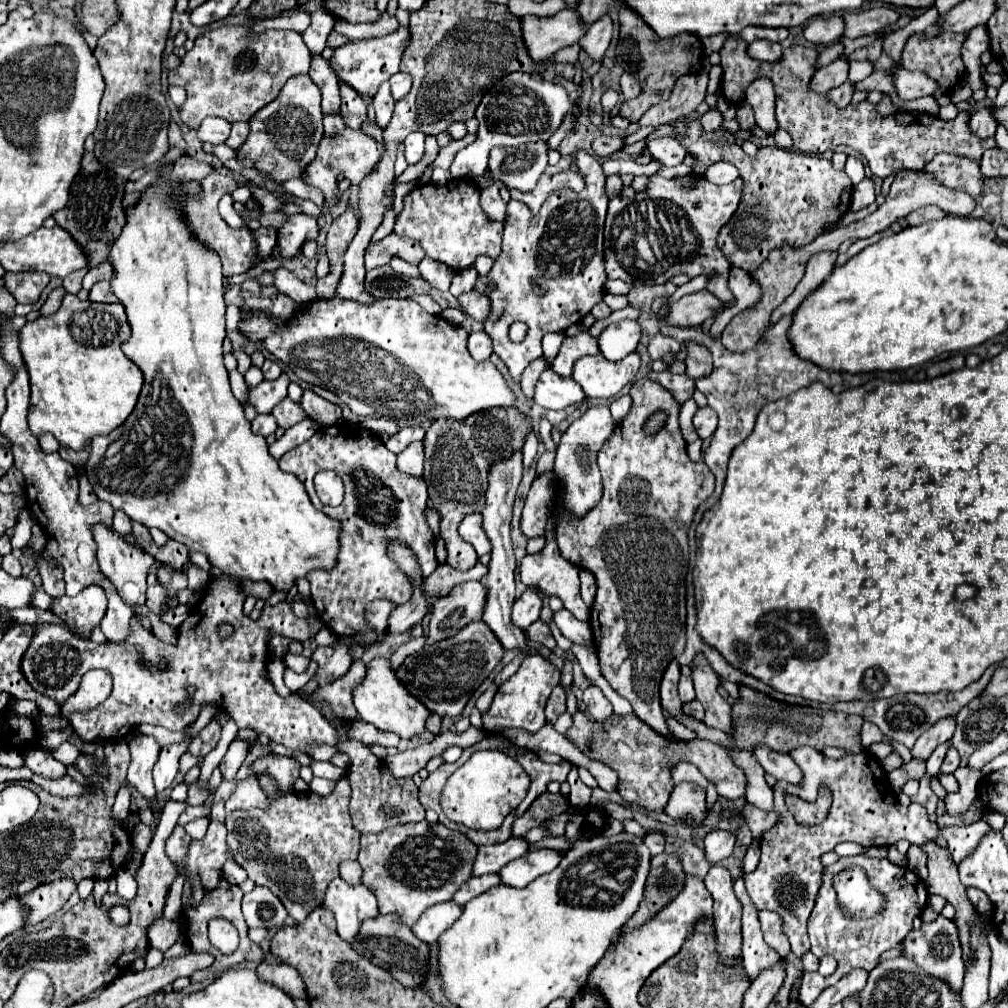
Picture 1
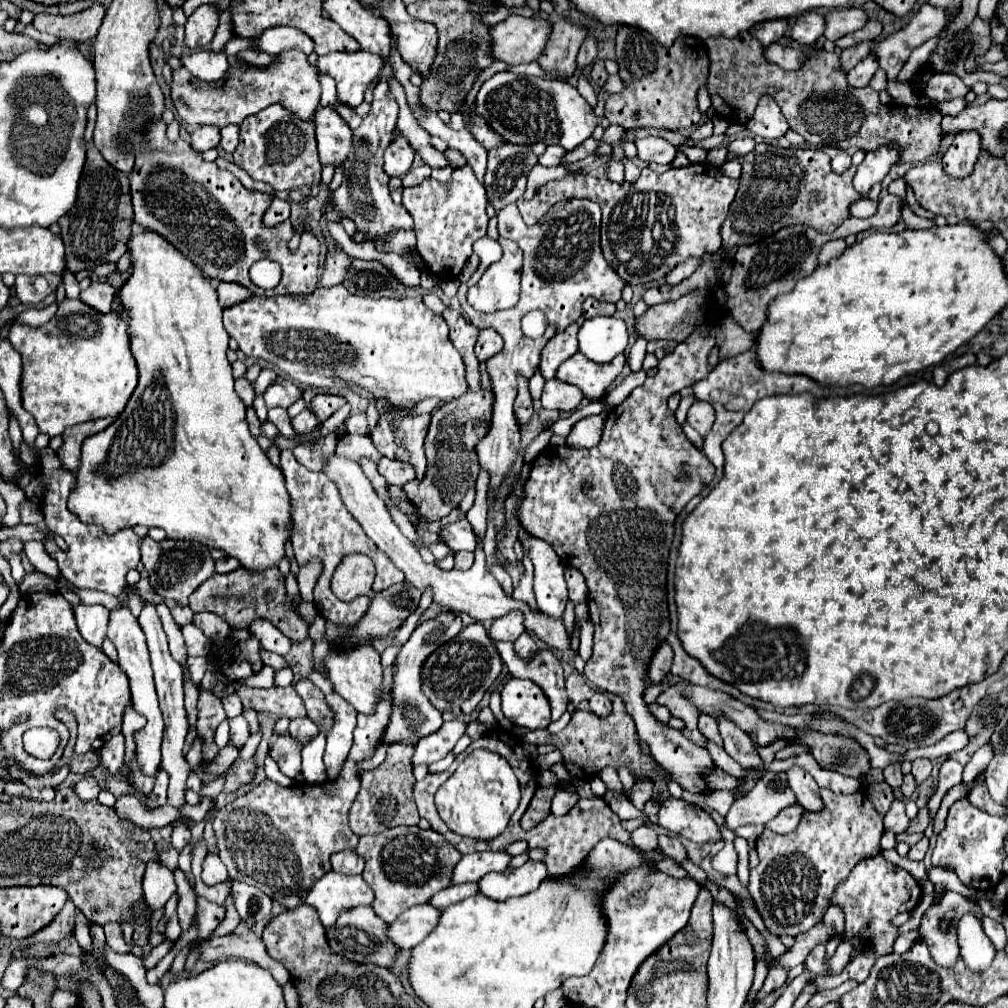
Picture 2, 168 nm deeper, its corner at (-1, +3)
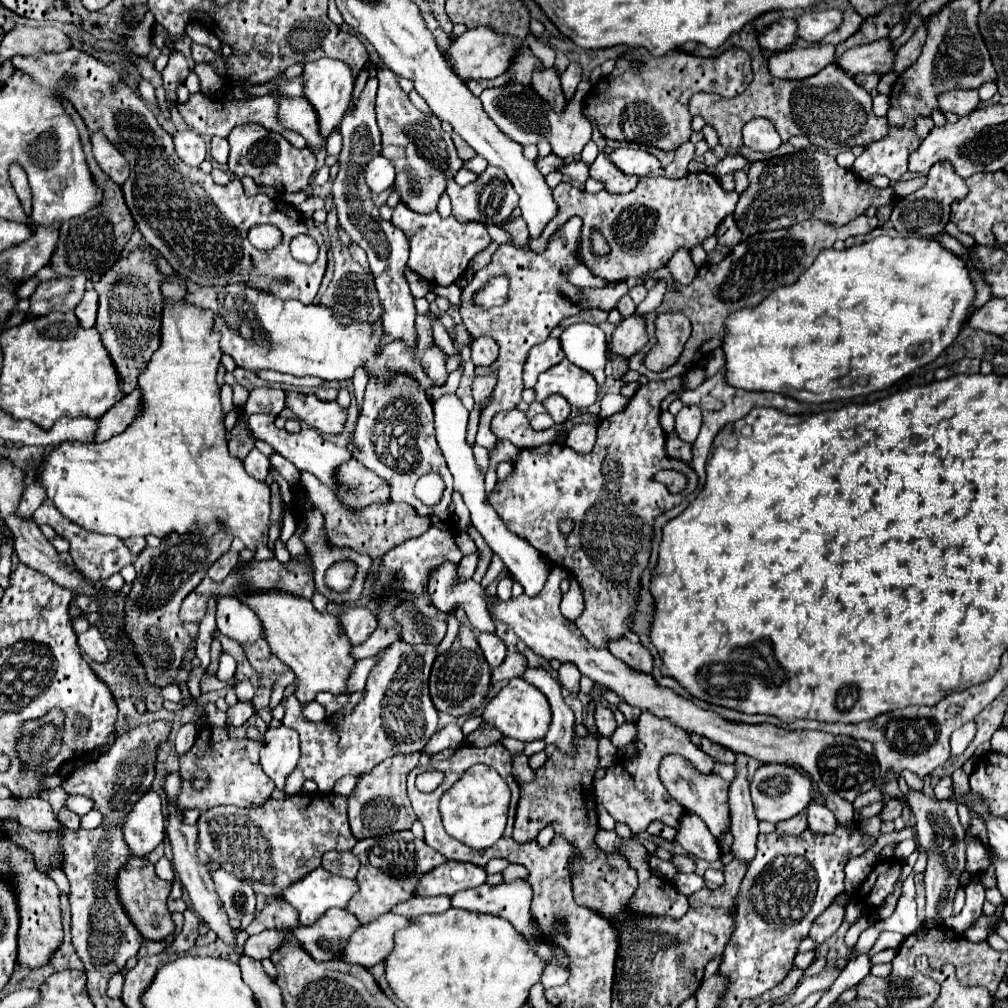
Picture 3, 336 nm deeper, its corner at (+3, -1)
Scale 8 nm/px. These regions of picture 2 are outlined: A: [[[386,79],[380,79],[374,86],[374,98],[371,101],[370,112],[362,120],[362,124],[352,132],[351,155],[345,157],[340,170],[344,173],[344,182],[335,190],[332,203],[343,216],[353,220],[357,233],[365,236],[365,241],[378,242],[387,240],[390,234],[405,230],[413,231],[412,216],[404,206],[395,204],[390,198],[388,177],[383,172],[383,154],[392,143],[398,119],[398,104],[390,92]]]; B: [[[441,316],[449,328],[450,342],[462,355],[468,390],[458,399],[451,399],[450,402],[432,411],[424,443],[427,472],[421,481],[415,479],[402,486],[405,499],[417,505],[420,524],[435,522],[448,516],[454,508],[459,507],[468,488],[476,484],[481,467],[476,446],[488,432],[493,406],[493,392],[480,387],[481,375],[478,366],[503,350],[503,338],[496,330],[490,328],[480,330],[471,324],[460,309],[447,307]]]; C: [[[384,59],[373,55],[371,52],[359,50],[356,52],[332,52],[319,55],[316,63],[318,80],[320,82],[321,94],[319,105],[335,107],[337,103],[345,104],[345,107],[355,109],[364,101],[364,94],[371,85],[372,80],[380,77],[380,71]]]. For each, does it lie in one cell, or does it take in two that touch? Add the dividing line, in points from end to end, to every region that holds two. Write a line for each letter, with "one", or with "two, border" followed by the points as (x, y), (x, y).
A: one
B: two, border (480, 330), (474, 344), (474, 352), (480, 362)
C: two, border (319, 71), (323, 70), (334, 81), (337, 102)

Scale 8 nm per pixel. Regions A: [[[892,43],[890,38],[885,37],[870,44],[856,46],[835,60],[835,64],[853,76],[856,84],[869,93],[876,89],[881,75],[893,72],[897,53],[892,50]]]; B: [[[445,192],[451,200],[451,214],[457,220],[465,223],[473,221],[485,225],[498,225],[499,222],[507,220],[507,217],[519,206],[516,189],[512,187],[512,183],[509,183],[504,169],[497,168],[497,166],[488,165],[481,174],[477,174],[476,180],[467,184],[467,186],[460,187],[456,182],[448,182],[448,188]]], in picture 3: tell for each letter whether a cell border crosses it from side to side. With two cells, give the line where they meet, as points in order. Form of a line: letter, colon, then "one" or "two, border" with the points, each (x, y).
A: two, border (880, 75), (877, 73), (859, 72), (853, 77)
B: one

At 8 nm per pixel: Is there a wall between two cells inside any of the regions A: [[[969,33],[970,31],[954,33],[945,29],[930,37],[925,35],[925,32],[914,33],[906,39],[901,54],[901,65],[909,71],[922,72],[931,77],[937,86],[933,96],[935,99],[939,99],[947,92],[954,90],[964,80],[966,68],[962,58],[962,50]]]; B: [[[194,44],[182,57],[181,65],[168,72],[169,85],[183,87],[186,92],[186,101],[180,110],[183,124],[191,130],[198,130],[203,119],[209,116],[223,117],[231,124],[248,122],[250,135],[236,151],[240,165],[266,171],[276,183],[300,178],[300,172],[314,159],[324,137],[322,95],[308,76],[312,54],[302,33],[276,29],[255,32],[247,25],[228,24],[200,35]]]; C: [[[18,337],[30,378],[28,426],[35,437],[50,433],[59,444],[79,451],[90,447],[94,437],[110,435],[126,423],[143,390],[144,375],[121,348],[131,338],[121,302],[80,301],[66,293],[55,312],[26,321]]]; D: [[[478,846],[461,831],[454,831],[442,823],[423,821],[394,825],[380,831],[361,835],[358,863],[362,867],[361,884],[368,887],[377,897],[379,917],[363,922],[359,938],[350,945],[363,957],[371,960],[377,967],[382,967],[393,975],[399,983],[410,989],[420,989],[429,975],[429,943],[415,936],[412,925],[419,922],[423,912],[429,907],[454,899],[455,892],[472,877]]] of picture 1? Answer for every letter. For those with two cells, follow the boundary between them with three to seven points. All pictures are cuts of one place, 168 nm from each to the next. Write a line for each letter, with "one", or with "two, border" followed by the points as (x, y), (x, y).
A: one
B: two, border (307, 74), (293, 75), (281, 87), (276, 96), (247, 121)
C: one
D: two, border (380, 914), (394, 912), (403, 922), (411, 927)

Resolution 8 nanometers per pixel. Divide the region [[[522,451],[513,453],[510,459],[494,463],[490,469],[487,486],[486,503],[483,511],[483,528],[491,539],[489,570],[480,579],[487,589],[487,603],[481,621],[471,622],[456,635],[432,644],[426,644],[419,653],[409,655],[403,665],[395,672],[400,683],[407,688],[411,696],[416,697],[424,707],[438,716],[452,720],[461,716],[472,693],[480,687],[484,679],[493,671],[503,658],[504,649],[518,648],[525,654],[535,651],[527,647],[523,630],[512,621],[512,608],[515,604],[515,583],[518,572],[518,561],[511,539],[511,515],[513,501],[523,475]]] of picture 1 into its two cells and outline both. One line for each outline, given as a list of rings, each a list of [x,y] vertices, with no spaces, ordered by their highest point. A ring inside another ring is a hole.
[[[522,451],[513,453],[510,459],[503,462],[494,463],[490,469],[490,478],[487,486],[486,503],[483,511],[480,511],[483,517],[483,528],[487,532],[487,536],[491,539],[492,551],[490,554],[489,570],[487,575],[480,579],[481,583],[485,584],[487,589],[487,603],[483,612],[483,622],[487,623],[496,639],[499,639],[500,645],[503,648],[510,650],[518,648],[525,654],[534,654],[535,651],[527,647],[523,630],[516,627],[512,621],[512,608],[515,604],[515,583],[518,572],[518,561],[516,560],[515,552],[511,539],[511,515],[513,510],[513,501],[516,499],[517,488],[521,482],[523,475],[523,455]]]
[[[471,622],[456,635],[432,644],[426,644],[419,653],[409,655],[395,672],[400,683],[411,696],[438,716],[452,720],[461,716],[472,693],[503,658],[504,648],[487,623]]]

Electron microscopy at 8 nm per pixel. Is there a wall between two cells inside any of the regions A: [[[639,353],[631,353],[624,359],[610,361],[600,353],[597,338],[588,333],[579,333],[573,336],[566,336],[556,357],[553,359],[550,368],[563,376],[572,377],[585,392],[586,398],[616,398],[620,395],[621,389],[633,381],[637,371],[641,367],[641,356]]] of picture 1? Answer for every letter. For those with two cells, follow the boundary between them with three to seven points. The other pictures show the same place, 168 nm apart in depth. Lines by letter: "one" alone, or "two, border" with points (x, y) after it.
A: two, border (599, 353), (585, 355), (580, 358), (572, 367), (572, 376)

